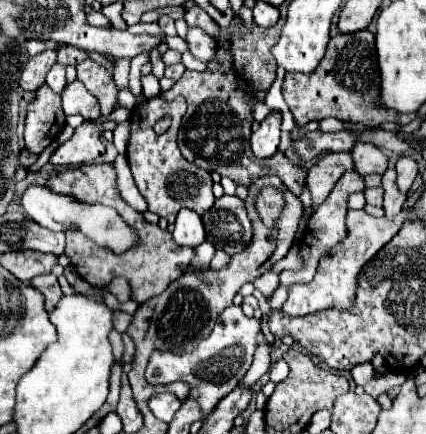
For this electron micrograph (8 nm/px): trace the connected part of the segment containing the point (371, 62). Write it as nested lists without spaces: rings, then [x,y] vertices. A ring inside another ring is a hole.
[[[359,30],[353,34],[335,34],[329,40],[327,54],[313,74],[295,74],[287,72],[283,82],[283,96],[291,114],[299,126],[305,126],[311,120],[323,118],[339,118],[349,122],[365,122],[367,126],[377,126],[381,122],[399,122],[399,114],[391,108],[379,104],[381,82],[379,82],[379,66],[377,66],[377,50],[375,50],[375,34],[369,30]],[[373,92],[373,104],[365,106],[363,94]]]

